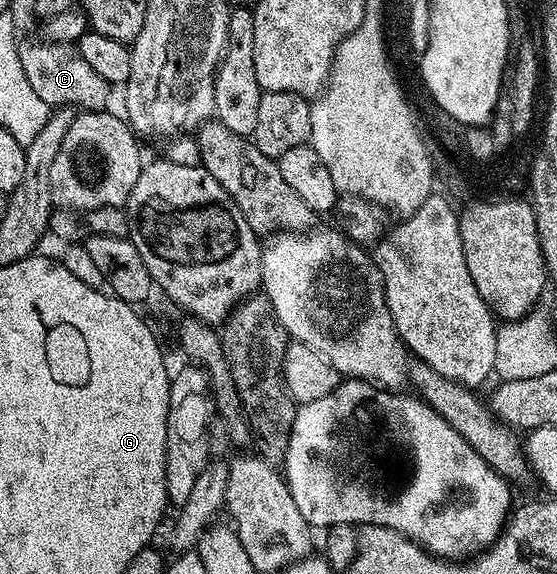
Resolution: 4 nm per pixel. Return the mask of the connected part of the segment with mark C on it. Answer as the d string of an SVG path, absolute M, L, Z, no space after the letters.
M36 40L36 42L27 42L25 44L23 42L18 49L21 68L25 70L26 79L29 80L30 86L41 96L41 99L45 100L45 104L50 108L69 106L78 108L83 112L99 112L106 107L103 105L106 104L107 97L113 93L112 87L105 80L101 80L101 76L97 76L97 72L93 72L91 65L81 57L81 52L74 45L66 46L56 42Z

